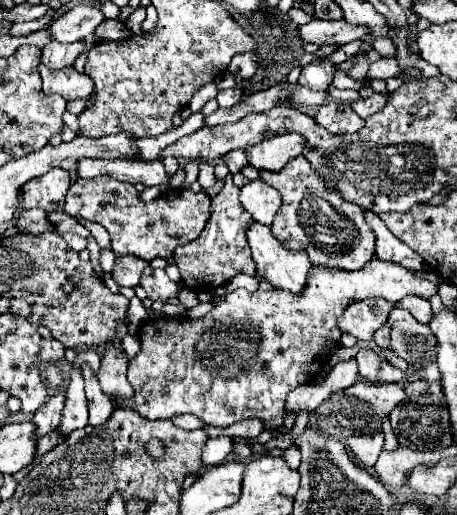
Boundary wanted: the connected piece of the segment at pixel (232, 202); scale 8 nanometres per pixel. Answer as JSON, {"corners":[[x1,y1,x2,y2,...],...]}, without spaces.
{"corners":[[228,173,222,191,212,199,212,215,210,215,202,235,196,241,192,241,188,245,180,245,174,251,174,259,180,269,182,283,188,289,212,291,216,287,230,283,230,279,238,273,256,275,254,259,250,257,250,247,246,241,246,229,248,229,252,217,250,217,250,213,246,213,246,209,242,209,238,195,240,195,240,189,234,187,232,175]]}

